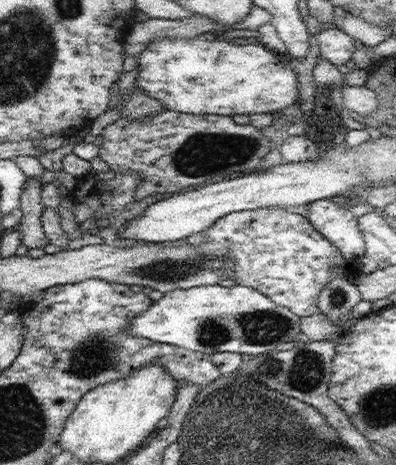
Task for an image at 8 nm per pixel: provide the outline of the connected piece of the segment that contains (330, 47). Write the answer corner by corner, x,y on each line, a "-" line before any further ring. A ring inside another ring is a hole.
336,27
324,28
315,37
318,40
321,56
335,65
348,62
357,49
354,45
355,38
347,30
337,29

